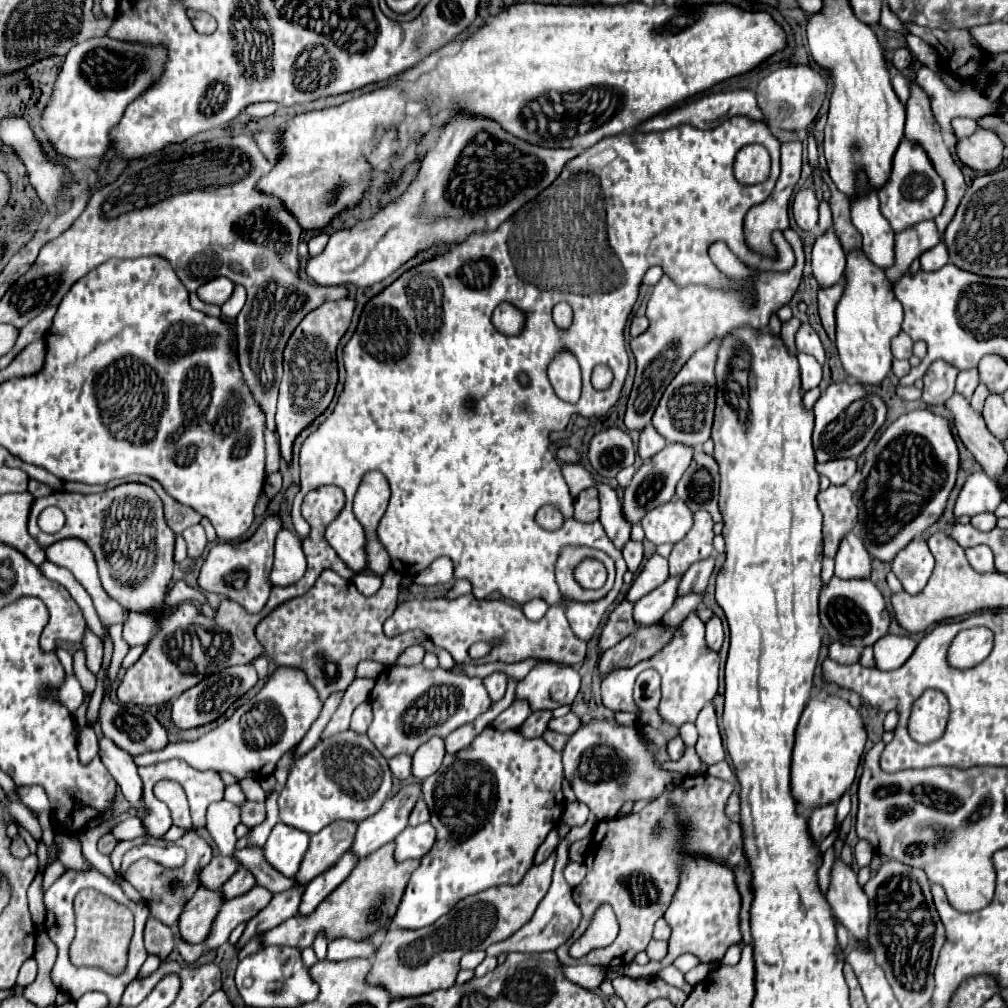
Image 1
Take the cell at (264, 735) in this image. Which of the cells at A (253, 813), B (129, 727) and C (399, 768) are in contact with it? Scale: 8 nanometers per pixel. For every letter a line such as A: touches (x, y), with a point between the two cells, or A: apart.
A: apart
B: touches (151, 750)
C: apart

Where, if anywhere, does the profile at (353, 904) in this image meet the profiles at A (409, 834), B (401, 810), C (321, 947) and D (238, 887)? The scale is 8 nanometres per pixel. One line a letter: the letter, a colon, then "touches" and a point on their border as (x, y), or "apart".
A: touches (404, 859)
B: touches (376, 849)
C: touches (319, 932)
D: apart

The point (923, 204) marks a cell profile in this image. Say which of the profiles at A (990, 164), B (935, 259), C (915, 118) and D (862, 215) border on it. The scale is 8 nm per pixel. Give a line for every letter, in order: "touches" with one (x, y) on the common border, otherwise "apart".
A: apart
B: apart
C: touches (934, 168)
D: touches (883, 214)

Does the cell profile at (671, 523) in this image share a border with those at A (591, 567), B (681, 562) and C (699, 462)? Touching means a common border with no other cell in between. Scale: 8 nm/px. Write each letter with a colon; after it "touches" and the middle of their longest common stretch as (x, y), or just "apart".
A: apart
B: touches (687, 532)
C: touches (685, 503)

